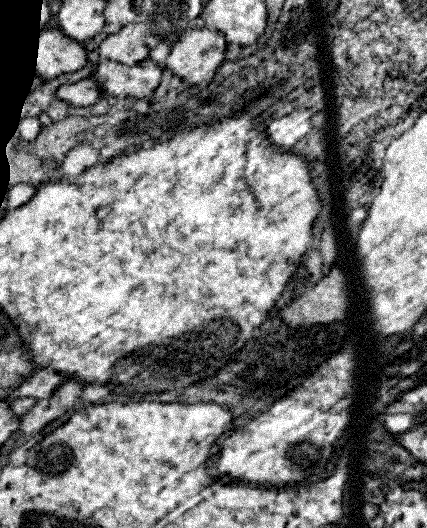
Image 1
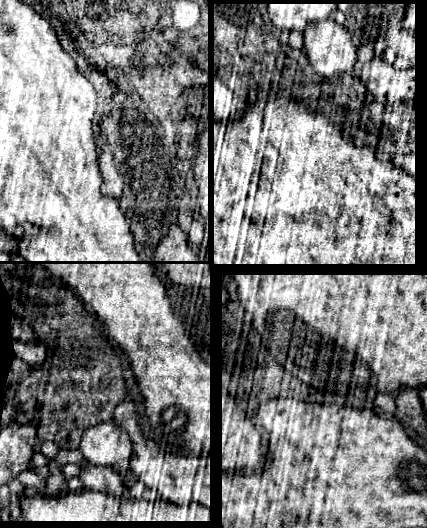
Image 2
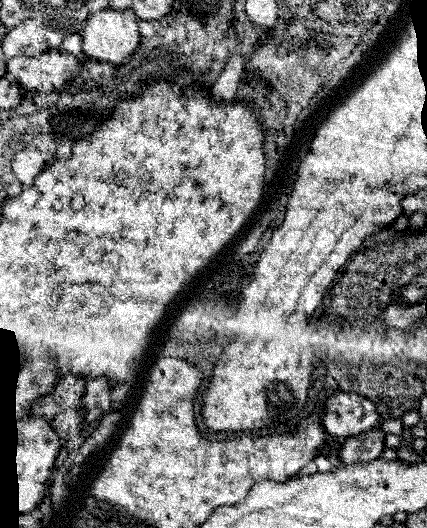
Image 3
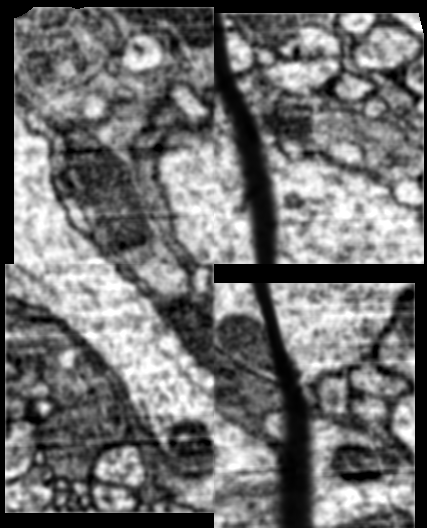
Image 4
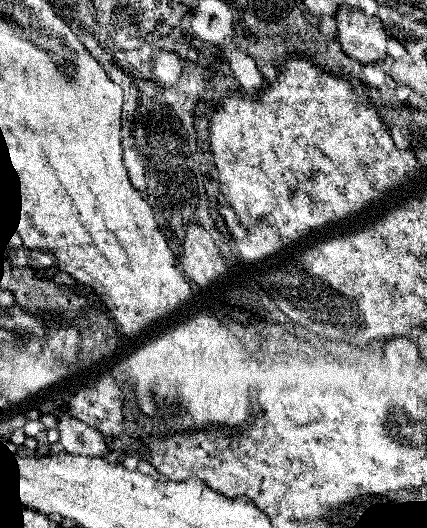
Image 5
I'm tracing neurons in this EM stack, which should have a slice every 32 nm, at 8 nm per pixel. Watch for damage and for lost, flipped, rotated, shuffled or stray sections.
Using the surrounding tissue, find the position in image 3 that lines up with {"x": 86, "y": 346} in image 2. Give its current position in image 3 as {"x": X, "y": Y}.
{"x": 342, "y": 314}

